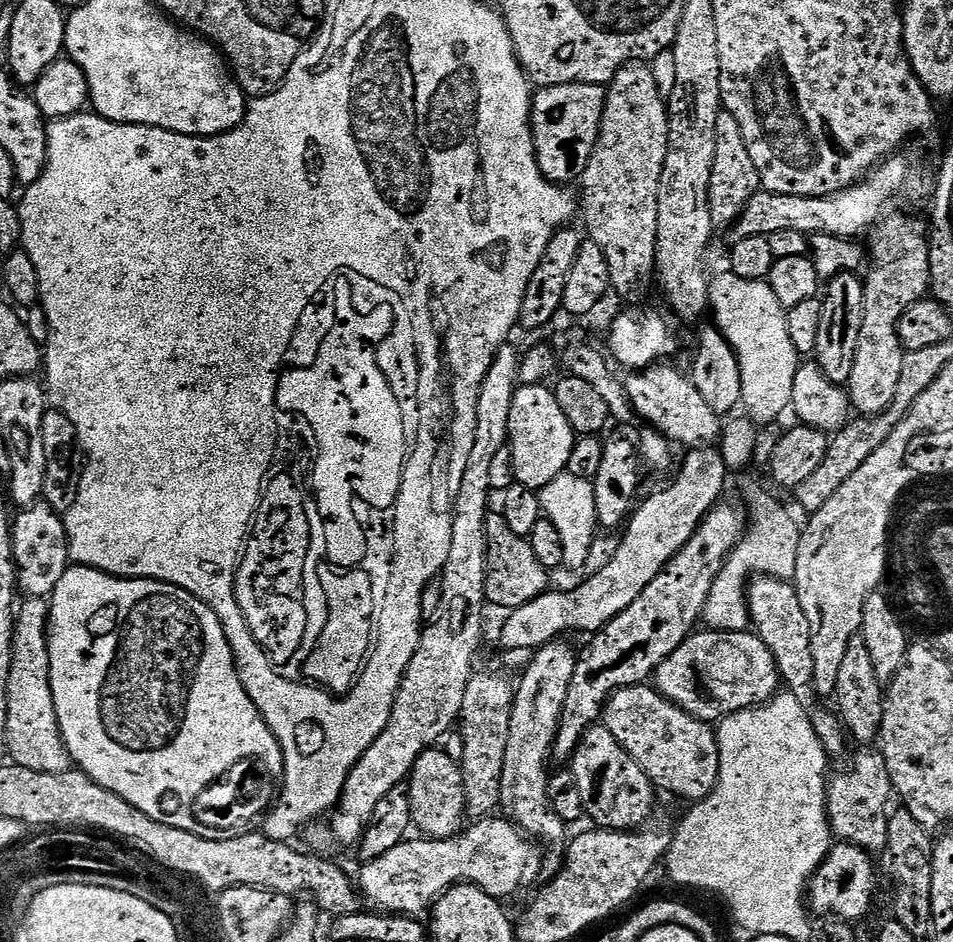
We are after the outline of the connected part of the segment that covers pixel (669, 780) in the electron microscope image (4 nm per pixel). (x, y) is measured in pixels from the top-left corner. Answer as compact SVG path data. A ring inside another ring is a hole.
M642 683L619 688L604 705L602 724L638 762L657 789L665 788L687 802L702 801L716 789L720 777L716 728L670 702L655 687Z

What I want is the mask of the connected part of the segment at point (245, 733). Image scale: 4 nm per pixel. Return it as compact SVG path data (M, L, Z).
M70 566L66 574L62 574L62 582L58 582L50 597L47 636L50 690L53 691L57 720L60 722L61 736L71 756L71 763L79 771L94 778L94 782L106 786L106 790L126 798L126 802L130 802L150 818L165 819L162 812L162 798L197 797L197 792L203 784L207 780L212 780L213 774L225 772L231 759L239 759L249 751L261 751L267 745L266 739L270 740L273 737L270 726L264 721L258 706L254 706L250 694L246 694L238 678L236 659L222 630L222 622L216 617L209 604L178 586L161 580L133 580L123 576L109 576L99 568Z

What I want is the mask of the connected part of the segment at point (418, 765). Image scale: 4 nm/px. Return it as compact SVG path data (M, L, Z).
M443 747L428 748L414 762L406 781L410 798L410 814L417 833L434 840L459 836L466 824L466 805L462 770L459 763L444 752Z

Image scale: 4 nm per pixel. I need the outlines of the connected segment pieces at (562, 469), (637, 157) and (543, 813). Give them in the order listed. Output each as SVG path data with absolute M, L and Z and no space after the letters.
M525 384L517 387L514 394L514 406L510 406L510 430L508 431L508 446L514 458L515 483L535 488L545 488L554 478L568 471L570 454L574 450L578 437L572 431L570 422L566 422L566 414L562 414L562 406L558 406L558 398L551 387L544 384Z
M633 62L625 64L623 68L619 68L616 77L612 79L611 84L607 85L606 95L604 97L604 113L602 114L602 122L600 123L600 133L598 134L598 142L594 146L594 154L590 154L588 165L582 177L582 185L584 184L584 196L582 192L582 220L584 216L583 227L586 229L586 236L591 243L600 247L602 254L606 254L606 266L610 270L610 282L612 283L611 291L617 292L624 300L629 300L629 305L636 306L640 299L648 292L648 287L654 284L656 271L656 247L658 246L658 186L662 182L662 170L666 162L666 154L668 153L668 105L666 103L665 93L660 92L658 82L652 73L651 67L644 62Z
M548 643L535 649L530 656L532 661L525 666L520 680L518 678L505 760L502 762L499 807L503 815L521 832L535 838L541 845L565 843L566 825L562 818L558 818L558 814L554 814L548 797L548 755L554 752L556 733L560 730L560 719L566 702L566 690L570 690L570 678L574 678L578 659L577 653L572 653L562 643Z

